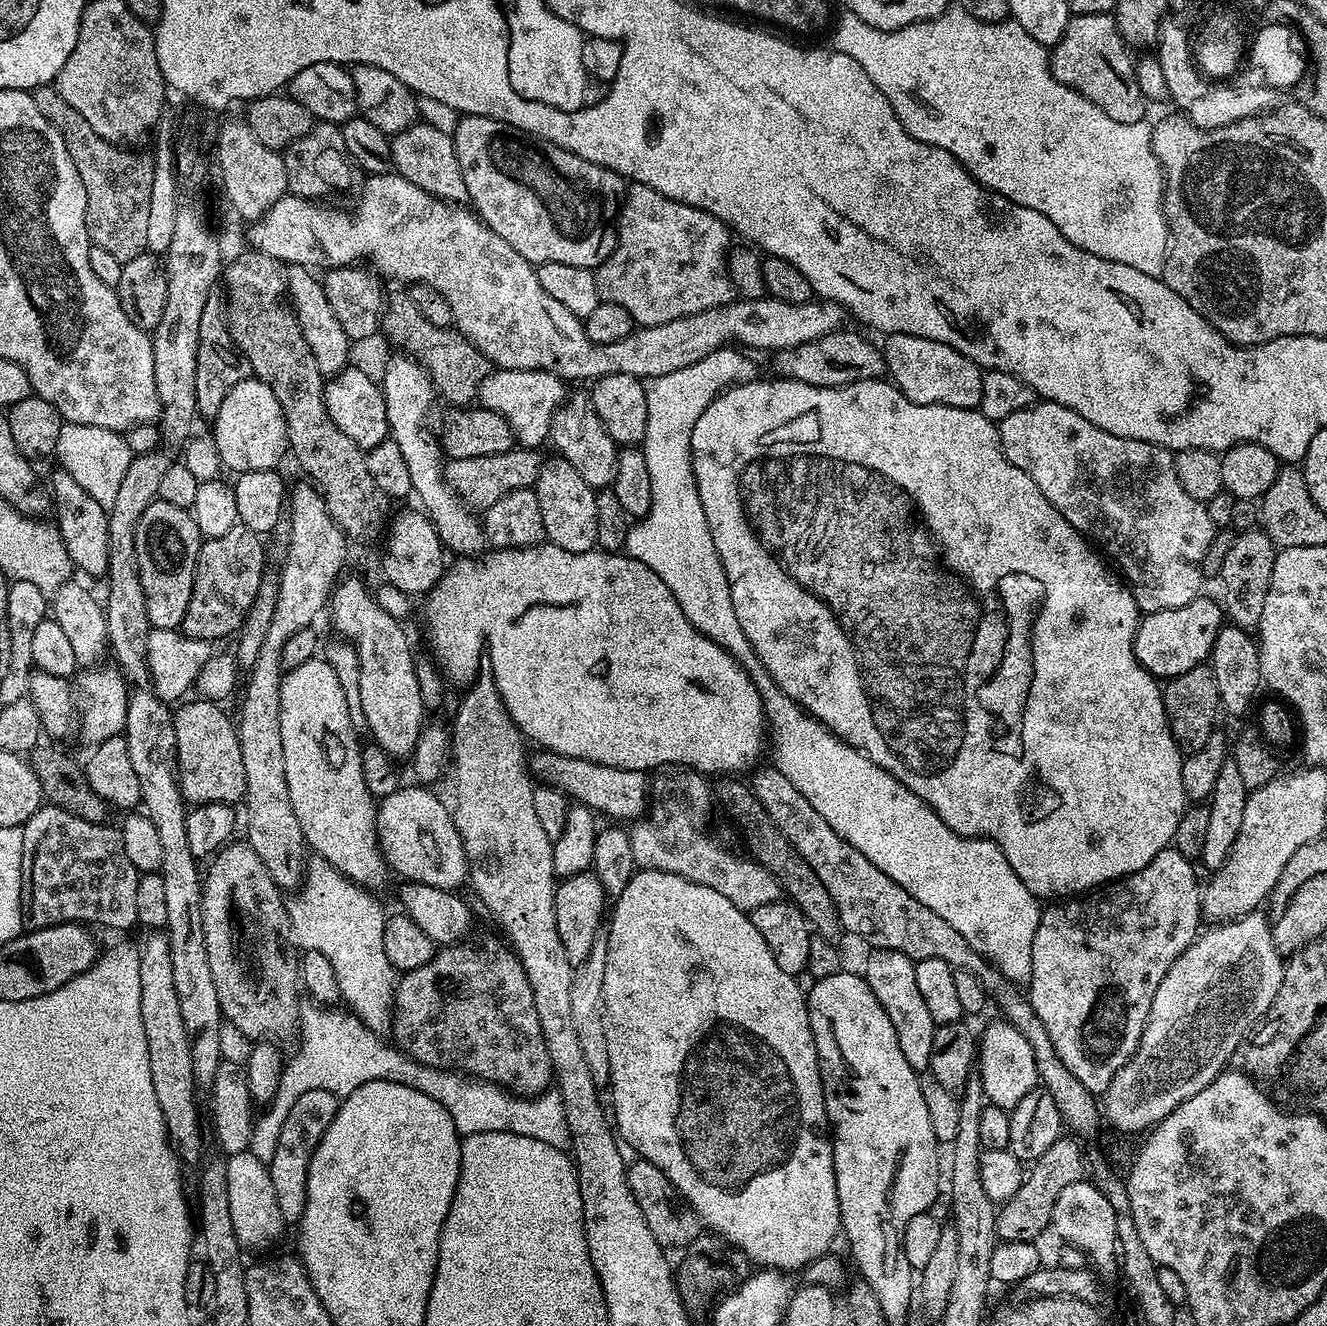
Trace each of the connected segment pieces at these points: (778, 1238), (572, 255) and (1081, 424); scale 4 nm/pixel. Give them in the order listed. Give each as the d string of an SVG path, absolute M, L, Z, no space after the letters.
M649 868L649 869L647 869L647 870L640 870L640 871L637 871L637 872L636 872L636 873L635 873L635 875L633 875L633 877L632 877L632 879L631 879L631 880L629 880L629 881L628 881L628 884L627 884L627 885L626 885L626 887L624 887L624 888L621 888L621 889L619 889L619 892L618 892L618 895L617 895L617 896L620 896L620 897L618 897L618 898L617 898L617 900L616 900L616 905L614 905L614 906L613 906L613 908L612 908L612 905L611 905L611 908L610 908L610 919L609 919L609 920L608 920L608 921L607 921L607 924L606 924L606 939L607 939L607 941L608 941L608 953L607 953L607 954L606 954L606 978L605 978L605 979L604 979L604 1029L605 1029L605 1030L606 1030L606 1054L610 1054L610 1074L609 1074L609 1075L608 1075L608 1078L609 1078L609 1081L610 1081L610 1089L611 1089L611 1088L612 1088L612 1108L611 1108L611 1104L610 1104L610 1112L611 1112L611 1115L612 1115L612 1116L613 1116L613 1117L614 1117L614 1128L615 1128L615 1131L616 1131L616 1132L617 1132L617 1133L618 1133L618 1136L619 1136L619 1139L620 1139L620 1140L621 1140L621 1141L623 1141L623 1143L624 1143L624 1144L625 1144L625 1145L627 1145L627 1147L628 1147L628 1144L629 1144L629 1146L630 1146L630 1147L632 1147L632 1148L633 1148L633 1150L634 1150L634 1151L636 1151L636 1153L635 1153L635 1155L636 1155L636 1156L637 1156L637 1157L639 1157L639 1159L641 1159L641 1160L649 1160L649 1162L651 1162L651 1164L653 1164L653 1165L654 1165L654 1166L658 1166L658 1170L662 1170L662 1174L666 1174L666 1178L670 1178L670 1182L674 1182L674 1186L675 1186L675 1187L676 1187L676 1188L677 1188L677 1189L678 1189L678 1191L679 1191L679 1192L681 1192L681 1193L682 1193L682 1194L683 1194L683 1196L684 1196L684 1198L685 1198L685 1200L687 1200L687 1202L688 1202L688 1205L689 1205L689 1206L691 1206L691 1207L692 1207L692 1208L695 1208L695 1209L696 1209L696 1213L697 1213L697 1214L699 1214L699 1216L700 1216L700 1219L701 1219L701 1221L702 1221L702 1224L703 1224L703 1227L704 1227L704 1228L705 1228L705 1229L708 1229L708 1228L713 1228L713 1230L714 1230L714 1231L716 1231L716 1232L717 1232L717 1234L718 1234L718 1235L720 1235L720 1236L725 1236L725 1238L726 1238L726 1239L728 1239L728 1240L729 1240L729 1242L730 1242L730 1243L729 1243L729 1245L731 1245L731 1247L732 1247L732 1248L741 1248L741 1250L743 1250L743 1251L744 1251L744 1252L745 1252L745 1254L746 1254L746 1256L747 1256L747 1259L748 1259L748 1260L749 1260L749 1261L751 1261L751 1263L752 1263L752 1264L753 1264L753 1265L754 1265L754 1263L756 1263L756 1266L763 1266L763 1267L764 1267L764 1268L765 1268L765 1269L768 1269L768 1270L779 1270L779 1271L781 1271L781 1272L783 1272L783 1273L785 1273L785 1274L792 1274L792 1271L794 1271L794 1270L795 1270L795 1268L798 1268L798 1270L804 1270L804 1269L806 1269L806 1268L807 1268L807 1267L808 1267L808 1266L809 1266L809 1265L810 1265L810 1264L812 1264L812 1263L814 1263L814 1262L815 1262L815 1260L816 1260L816 1259L818 1259L818 1258L819 1258L819 1257L820 1257L820 1256L823 1256L823 1255L825 1255L825 1253L827 1253L827 1252L828 1252L828 1251L829 1251L829 1249L831 1249L831 1248L828 1248L828 1247L830 1247L830 1246L831 1246L831 1244L832 1244L832 1243L834 1243L834 1242L835 1242L835 1240L836 1240L836 1236L837 1236L837 1240L838 1240L838 1237L839 1237L839 1236L840 1236L840 1235L841 1235L841 1232L842 1232L842 1229L841 1229L841 1227L840 1227L840 1207L839 1207L839 1206L838 1206L838 1190L837 1190L837 1189L836 1189L836 1171L835 1171L835 1170L834 1170L834 1158L833 1158L833 1157L832 1157L832 1137L831 1137L831 1135L830 1135L830 1125L829 1125L829 1123L828 1123L828 1115L827 1115L827 1114L826 1114L826 1110L825 1110L825 1109L824 1109L824 1087L823 1087L823 1086L822 1086L822 1082L821 1082L821 1081L820 1081L820 1063L819 1063L819 1062L818 1062L818 1054L817 1054L817 1053L816 1053L816 1043L815 1043L815 1042L814 1042L814 1034L813 1034L813 1033L812 1033L812 1031L811 1031L811 1030L810 1030L810 1018L809 1018L809 1017L808 1017L808 1002L807 1002L807 999L806 999L806 992L805 992L805 989L804 989L804 988L803 988L803 987L802 987L802 988L801 988L801 989L800 989L800 984L799 984L799 983L800 983L800 982L801 982L801 981L800 981L800 980L799 980L799 979L797 979L797 977L795 977L795 976L791 976L791 975L790 975L790 974L786 974L786 970L781 970L781 968L780 968L780 967L779 967L779 966L778 966L778 962L774 962L774 954L770 954L770 946L766 946L766 942L765 942L765 941L764 941L764 939L762 939L762 934L758 934L758 930L757 930L757 928L756 928L756 927L755 927L755 926L754 926L754 922L753 922L753 921L752 921L752 918L751 918L751 915L749 915L749 913L746 913L746 912L743 912L743 911L742 911L742 909L740 909L740 908L739 908L739 907L738 907L738 906L734 906L734 902L730 902L730 898L726 898L726 894L718 894L718 890L710 890L710 886L702 886L702 885L701 885L701 884L699 884L699 883L698 883L698 882L694 882L694 881L693 881L693 880L687 880L687 878L686 878L686 877L685 877L685 876L679 876L679 875L678 875L678 874L670 874L670 873L669 873L669 872L659 872L659 871L658 871L658 870L654 870L654 869L653 869L653 868Z
M461 115L451 137L471 207L486 227L514 246L522 258L529 260L533 266L546 262L566 262L566 266L595 270L610 255L616 239L614 225L626 191L624 177L494 118Z
M1045 399L999 421L998 431L1005 458L1034 478L1034 486L1046 494L1046 502L1050 502L1070 526L1099 545L1103 555L1122 573L1141 613L1174 610L1201 595L1206 546L1210 546L1218 529L1210 522L1206 505L1182 490L1182 482L1178 482L1178 474L1174 474L1173 453L1169 449L1151 444L1149 440L1106 434L1106 430L1094 426L1094 422L1086 422L1082 414Z

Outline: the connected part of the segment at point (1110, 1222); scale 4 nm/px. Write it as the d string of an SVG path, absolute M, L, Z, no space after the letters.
M1074 1182L1070 1186L1066 1186L1066 1190L1062 1190L1062 1194L1058 1194L1058 1202L1054 1202L1051 1227L1056 1228L1056 1232L1061 1236L1061 1241L1064 1244L1078 1246L1078 1250L1084 1252L1087 1263L1097 1273L1105 1274L1104 1272L1113 1271L1115 1273L1117 1271L1118 1241L1116 1239L1114 1206L1110 1206L1110 1202L1100 1193L1100 1189L1095 1184L1091 1182Z

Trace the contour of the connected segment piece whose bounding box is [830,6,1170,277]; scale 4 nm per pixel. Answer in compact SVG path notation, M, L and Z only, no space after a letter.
M959 6L949 7L948 11L932 20L920 20L917 24L911 24L898 30L878 30L870 26L870 22L862 22L858 14L844 10L836 20L836 29L832 32L831 47L842 54L850 54L862 70L866 70L866 78L886 94L886 102L894 110L898 122L918 142L932 144L935 148L946 150L960 164L968 169L970 175L984 188L991 192L1002 194L1012 204L1026 206L1030 210L1038 210L1038 214L1046 214L1054 226L1074 246L1086 250L1090 254L1098 254L1098 258L1106 258L1110 262L1122 262L1126 266L1134 266L1134 270L1142 270L1147 276L1163 277L1164 263L1168 257L1168 223L1164 213L1164 172L1160 169L1158 158L1152 149L1153 125L1147 119L1138 122L1114 122L1106 110L1094 106L1082 94L1075 92L1070 86L1062 86L1052 77L1052 71L1048 65L1050 52L1045 45L1034 42L1022 26L1018 26L1010 18L1005 18L999 24L975 20L965 8Z

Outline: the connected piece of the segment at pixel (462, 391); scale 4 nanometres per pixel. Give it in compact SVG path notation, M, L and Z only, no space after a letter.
M400 294L393 300L391 297L387 301L380 318L380 327L382 336L396 347L393 349L411 356L425 368L432 377L432 387L443 399L445 396L452 406L468 406L479 397L482 382L490 371L489 362L455 327L443 328L426 322L426 318L422 318L422 310L414 306L407 294Z

